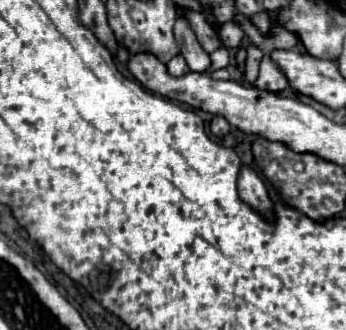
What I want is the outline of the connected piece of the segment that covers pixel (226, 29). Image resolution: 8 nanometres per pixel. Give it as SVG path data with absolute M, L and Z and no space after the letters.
M224 23L220 27L220 39L226 47L240 47L244 41L244 33L236 23Z

